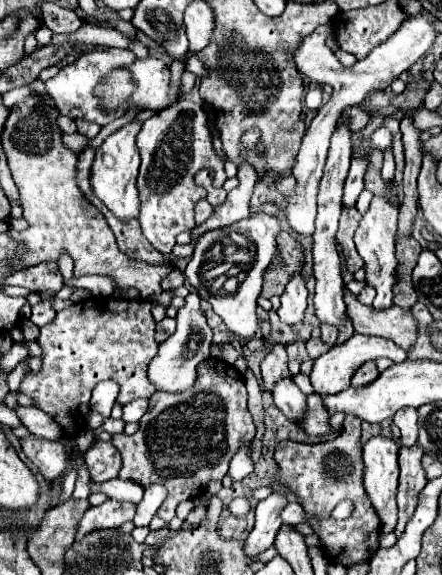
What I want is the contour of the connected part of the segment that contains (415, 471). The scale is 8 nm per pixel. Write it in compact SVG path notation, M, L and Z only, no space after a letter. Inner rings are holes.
M414 444L410 448L400 448L398 464L400 464L400 478L398 478L398 524L394 528L394 534L402 534L402 528L414 514L418 500L416 496L426 486L426 472L422 468L422 456L424 448L420 444Z

